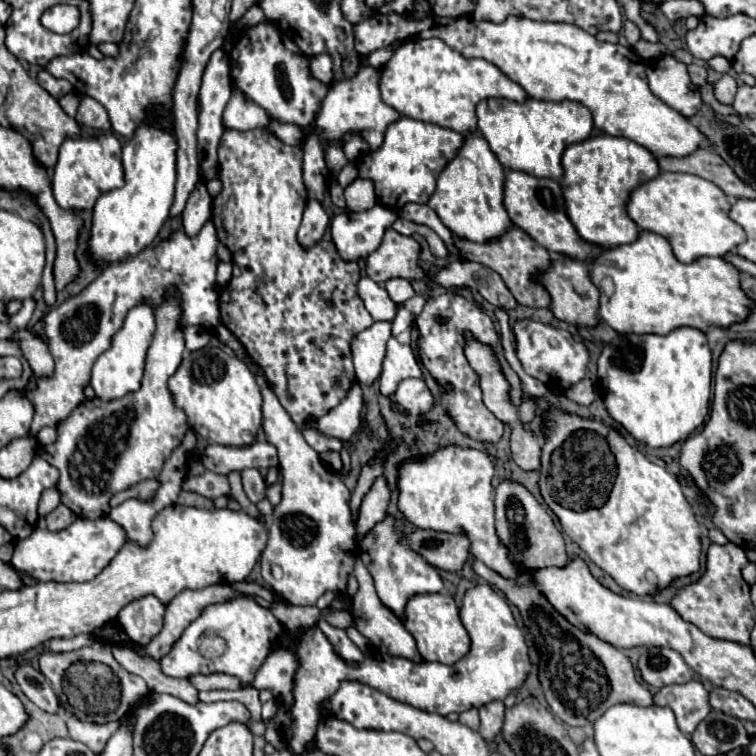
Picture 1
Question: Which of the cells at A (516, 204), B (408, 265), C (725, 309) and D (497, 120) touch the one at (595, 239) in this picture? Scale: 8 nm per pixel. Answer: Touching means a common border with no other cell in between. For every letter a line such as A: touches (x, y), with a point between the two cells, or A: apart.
A: touches (570, 220)
B: apart
C: touches (621, 244)
D: touches (562, 153)

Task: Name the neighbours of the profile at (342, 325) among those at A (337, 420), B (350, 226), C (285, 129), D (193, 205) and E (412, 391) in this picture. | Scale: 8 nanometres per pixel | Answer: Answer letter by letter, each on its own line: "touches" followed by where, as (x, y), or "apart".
A: touches (326, 413)
B: touches (338, 251)
C: touches (281, 140)
D: touches (211, 208)
E: apart

